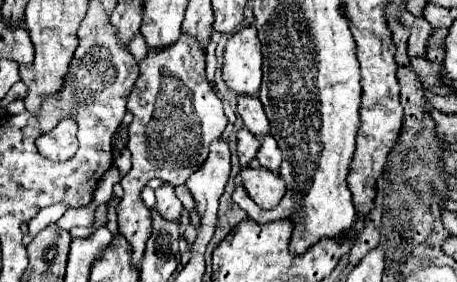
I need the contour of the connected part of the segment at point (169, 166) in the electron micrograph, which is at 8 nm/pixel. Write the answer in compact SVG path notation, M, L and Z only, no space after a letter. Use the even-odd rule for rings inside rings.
M181 34L181 42L177 42L177 46L169 46L169 50L161 50L161 54L147 54L141 62L137 84L129 94L127 110L133 114L127 144L133 168L121 180L125 196L115 210L119 232L131 244L133 266L139 266L153 230L151 212L139 198L141 188L153 178L173 186L183 184L189 174L197 172L205 162L209 144L217 140L227 126L227 116L221 100L205 78L205 54L201 54L185 34Z

